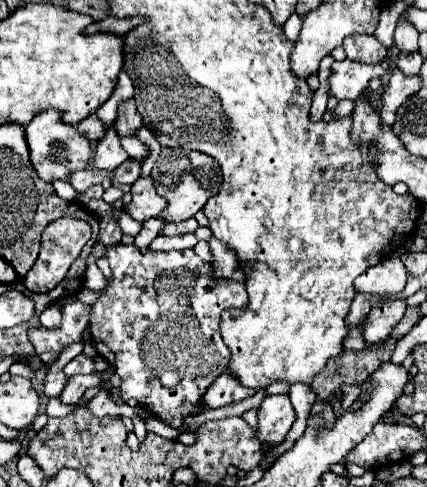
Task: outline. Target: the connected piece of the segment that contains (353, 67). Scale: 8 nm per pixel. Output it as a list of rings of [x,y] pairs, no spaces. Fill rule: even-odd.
[[[389,56],[379,64],[363,64],[353,60],[333,62],[329,94],[337,100],[357,100],[371,78],[383,78],[389,72],[389,62]]]

